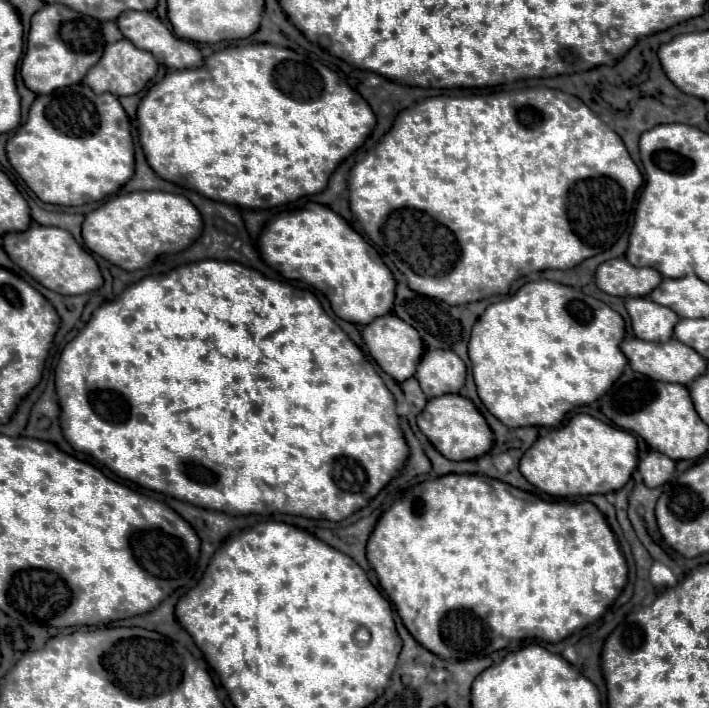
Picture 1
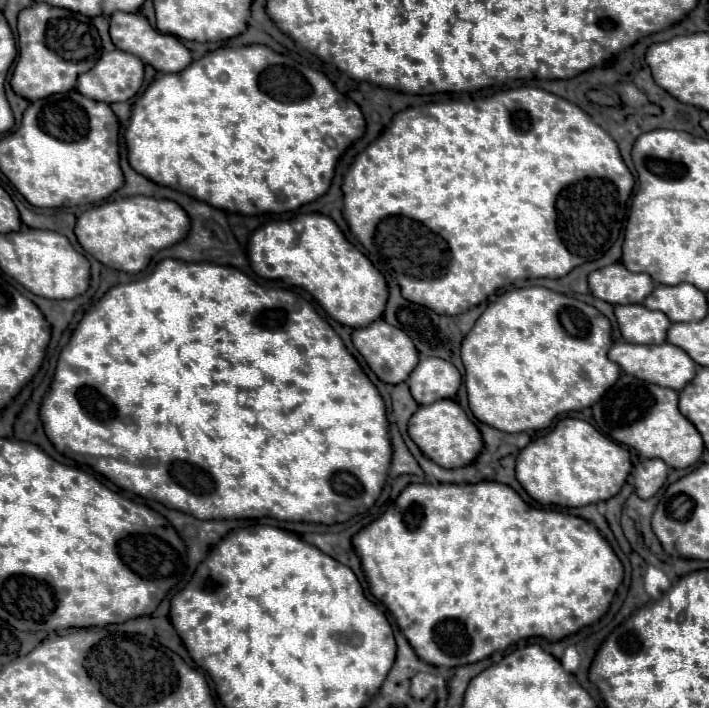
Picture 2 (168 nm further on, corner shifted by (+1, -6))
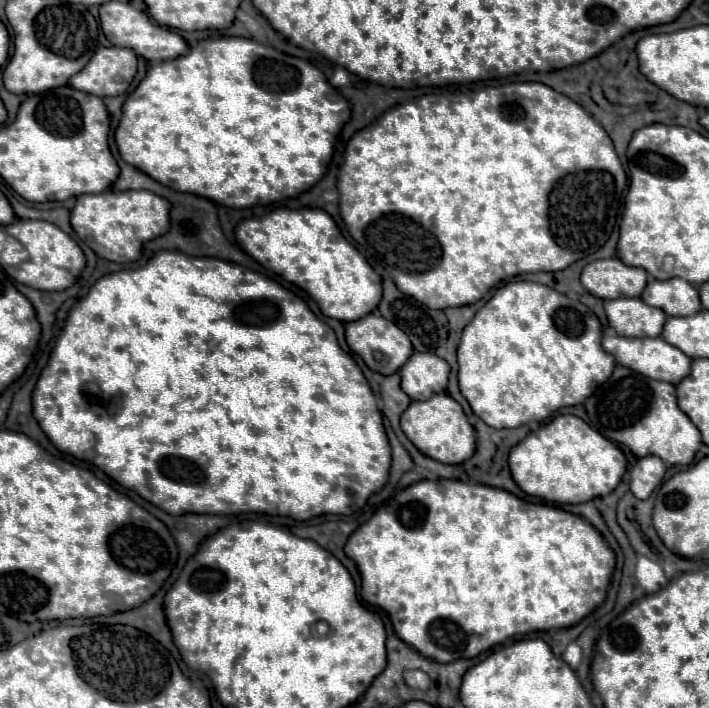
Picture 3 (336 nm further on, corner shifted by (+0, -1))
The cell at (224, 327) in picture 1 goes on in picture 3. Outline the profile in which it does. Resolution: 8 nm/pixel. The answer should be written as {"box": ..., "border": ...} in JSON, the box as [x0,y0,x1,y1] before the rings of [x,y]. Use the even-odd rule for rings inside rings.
{"box":[32,251,390,521],"border":[[[158,251],[140,269],[126,269],[98,279],[88,295],[70,309],[64,331],[38,377],[32,393],[32,407],[36,421],[58,451],[96,465],[110,479],[136,491],[142,499],[170,515],[258,512],[288,516],[298,521],[324,513],[350,515],[360,509],[372,493],[384,487],[390,471],[390,445],[376,399],[356,361],[340,349],[336,333],[320,321],[298,295],[286,291],[276,281],[214,257],[188,257],[176,251]]]}

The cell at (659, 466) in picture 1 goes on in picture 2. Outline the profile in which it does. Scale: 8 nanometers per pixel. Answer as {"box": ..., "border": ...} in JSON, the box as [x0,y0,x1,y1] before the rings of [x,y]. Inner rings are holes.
{"box":[633,460,667,498],"border":[[[643,460],[633,470],[635,492],[639,498],[651,498],[667,480],[667,466],[663,460]]]}

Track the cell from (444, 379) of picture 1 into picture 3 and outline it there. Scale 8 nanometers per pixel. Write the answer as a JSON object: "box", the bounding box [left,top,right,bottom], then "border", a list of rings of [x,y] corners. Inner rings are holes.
{"box":[398,353,450,401],"border":[[[412,353],[410,359],[398,371],[400,387],[412,401],[424,401],[424,399],[432,397],[434,393],[442,393],[448,385],[448,373],[450,373],[448,363],[440,357],[436,357],[434,353]]]}

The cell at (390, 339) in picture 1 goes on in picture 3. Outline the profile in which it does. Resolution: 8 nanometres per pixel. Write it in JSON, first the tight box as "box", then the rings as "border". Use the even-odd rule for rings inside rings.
{"box":[346,313,414,375],"border":[[[370,313],[368,317],[346,323],[346,343],[356,355],[362,357],[362,361],[372,371],[378,369],[378,373],[382,373],[382,375],[396,373],[400,369],[400,365],[404,365],[404,361],[408,361],[408,357],[414,351],[406,333],[402,329],[398,329],[396,325],[392,325],[392,321],[380,317],[380,313]]]}

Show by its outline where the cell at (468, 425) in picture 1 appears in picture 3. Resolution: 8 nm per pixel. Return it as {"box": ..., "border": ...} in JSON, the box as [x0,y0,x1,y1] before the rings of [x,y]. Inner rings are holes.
{"box":[400,393,476,465],"border":[[[436,393],[426,401],[412,401],[400,417],[404,435],[418,447],[420,453],[450,465],[460,465],[472,457],[476,445],[476,433],[468,423],[460,403],[456,403],[448,393]]]}

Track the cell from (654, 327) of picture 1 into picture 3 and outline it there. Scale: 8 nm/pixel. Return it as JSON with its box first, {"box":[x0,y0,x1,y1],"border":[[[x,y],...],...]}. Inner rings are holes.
{"box":[604,297,666,337],"border":[[[630,297],[604,301],[604,311],[610,327],[622,337],[658,337],[666,321],[662,309],[644,305],[644,301]]]}

